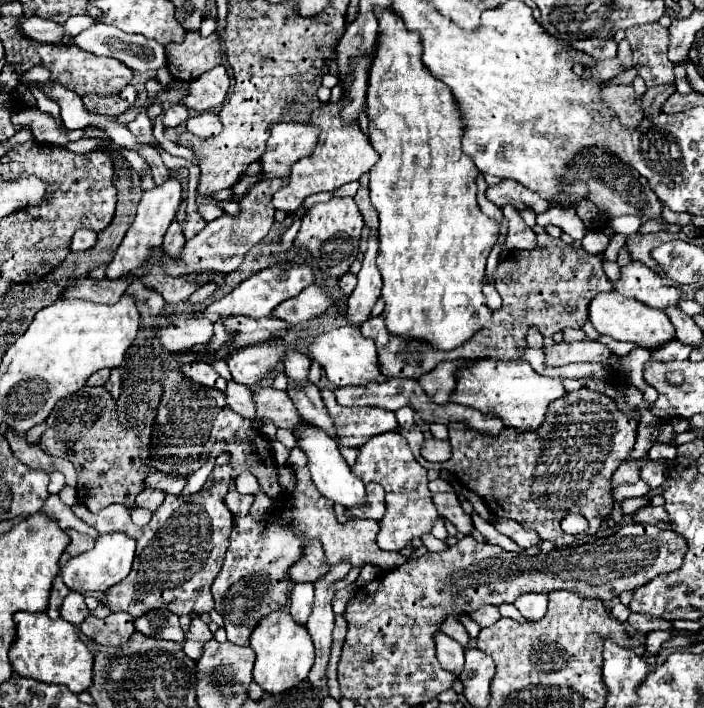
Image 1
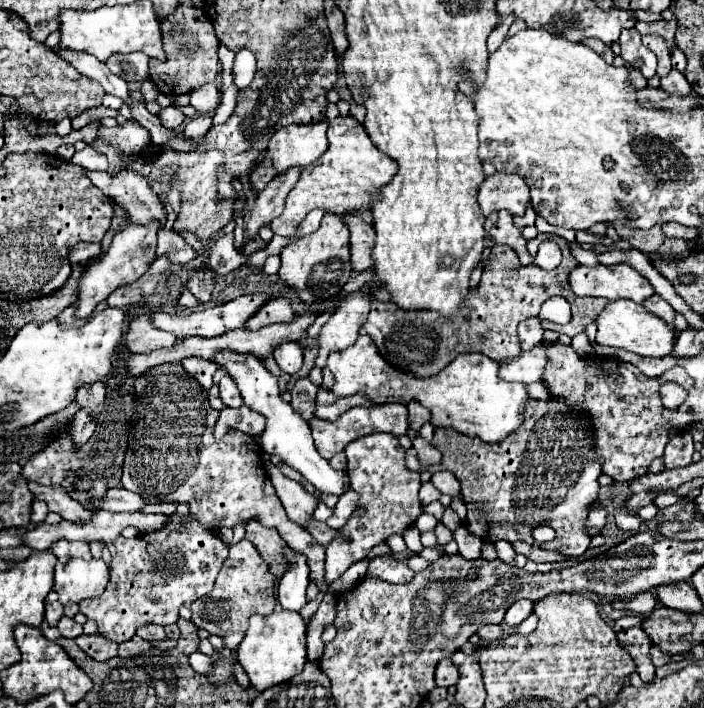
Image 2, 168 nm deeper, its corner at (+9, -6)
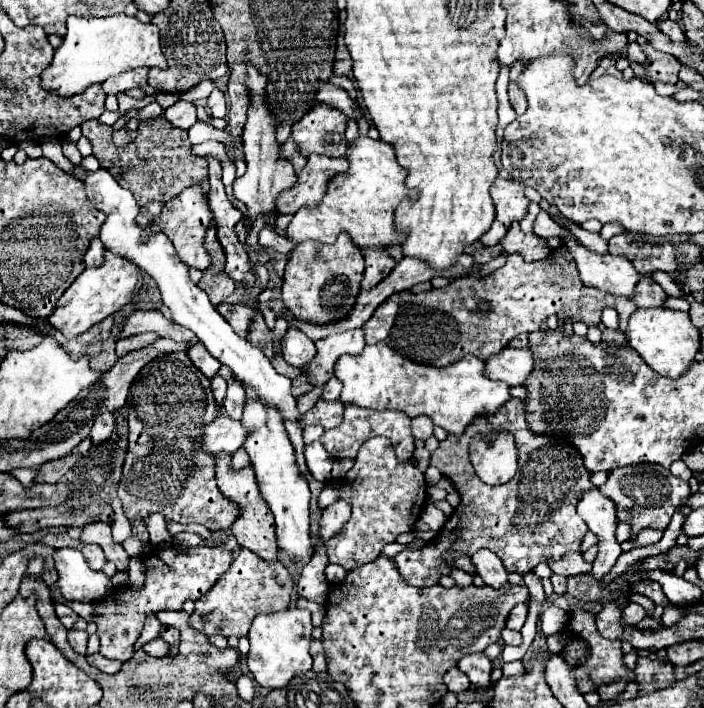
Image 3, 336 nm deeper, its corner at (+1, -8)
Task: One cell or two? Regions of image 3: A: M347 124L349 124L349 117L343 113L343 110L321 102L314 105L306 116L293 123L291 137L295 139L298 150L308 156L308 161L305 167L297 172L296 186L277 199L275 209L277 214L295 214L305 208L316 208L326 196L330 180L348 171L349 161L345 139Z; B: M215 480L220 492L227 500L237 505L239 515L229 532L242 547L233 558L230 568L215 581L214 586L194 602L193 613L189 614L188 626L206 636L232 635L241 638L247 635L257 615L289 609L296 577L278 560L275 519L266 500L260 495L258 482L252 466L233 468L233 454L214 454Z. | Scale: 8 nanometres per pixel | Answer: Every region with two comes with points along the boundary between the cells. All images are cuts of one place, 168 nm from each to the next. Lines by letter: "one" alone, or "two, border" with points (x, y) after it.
A: two, border (346, 154), (328, 156), (312, 152), (308, 156)
B: two, border (242, 548), (249, 548), (266, 560), (277, 560)

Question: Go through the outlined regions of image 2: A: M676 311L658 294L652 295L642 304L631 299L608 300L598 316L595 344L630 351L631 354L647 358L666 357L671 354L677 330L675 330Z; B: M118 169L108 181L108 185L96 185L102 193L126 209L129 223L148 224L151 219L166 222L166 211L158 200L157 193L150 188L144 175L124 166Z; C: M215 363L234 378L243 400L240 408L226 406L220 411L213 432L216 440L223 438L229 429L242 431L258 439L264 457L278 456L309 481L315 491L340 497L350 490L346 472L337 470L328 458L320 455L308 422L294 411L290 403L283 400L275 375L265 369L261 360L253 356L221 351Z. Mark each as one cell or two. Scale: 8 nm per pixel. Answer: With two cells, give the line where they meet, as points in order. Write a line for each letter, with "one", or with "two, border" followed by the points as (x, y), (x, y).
A: two, border (640, 304), (657, 316), (674, 328)
B: one
C: two, border (243, 404), (247, 404), (265, 418), (265, 428), (258, 439)

